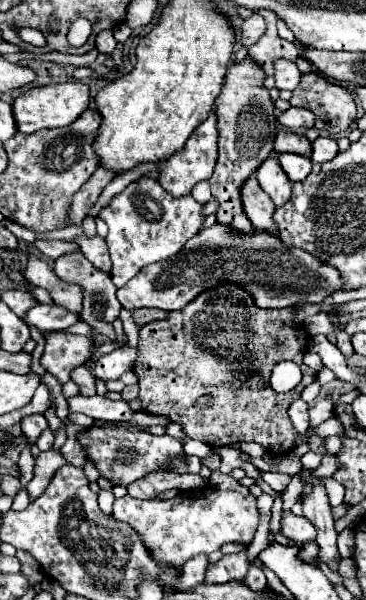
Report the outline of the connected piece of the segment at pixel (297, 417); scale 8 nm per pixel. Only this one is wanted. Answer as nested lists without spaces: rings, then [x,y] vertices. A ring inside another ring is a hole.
[[[295,400],[289,408],[289,418],[295,426],[295,430],[299,432],[299,440],[297,440],[297,446],[301,444],[301,436],[305,434],[305,430],[309,428],[309,414],[307,414],[307,404],[303,400]]]

